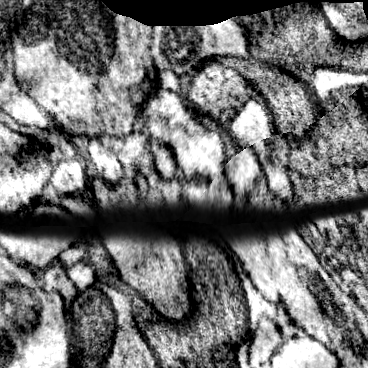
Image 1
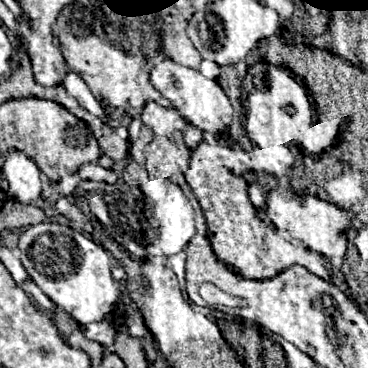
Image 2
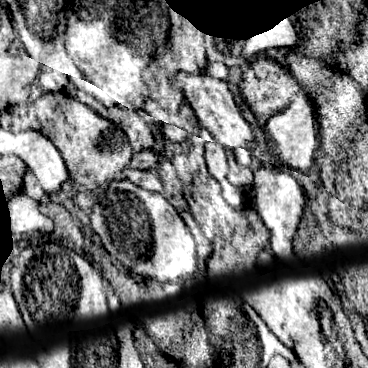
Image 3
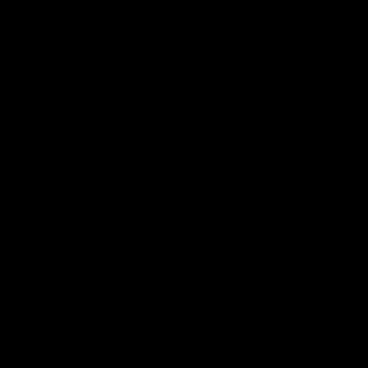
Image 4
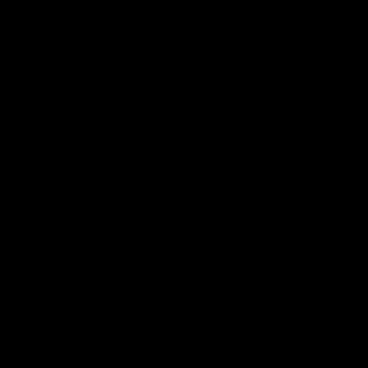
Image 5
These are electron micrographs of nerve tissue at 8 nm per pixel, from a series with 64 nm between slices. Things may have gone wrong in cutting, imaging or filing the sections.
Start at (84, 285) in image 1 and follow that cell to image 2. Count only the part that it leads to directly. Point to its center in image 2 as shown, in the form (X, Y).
(104, 333)

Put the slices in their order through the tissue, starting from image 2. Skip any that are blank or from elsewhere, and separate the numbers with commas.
2, 3, 1

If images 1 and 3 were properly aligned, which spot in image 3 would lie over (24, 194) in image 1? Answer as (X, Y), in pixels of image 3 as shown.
(99, 174)

